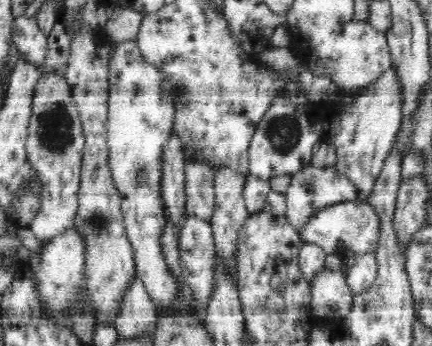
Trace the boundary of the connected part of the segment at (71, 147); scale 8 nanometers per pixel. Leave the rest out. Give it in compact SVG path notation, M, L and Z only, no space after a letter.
M41 72L39 84L35 87L31 118L29 121L28 137L25 144L27 159L35 170L38 179L42 180L43 204L38 215L30 224L34 236L43 242L61 236L75 226L75 218L79 208L78 198L81 180L82 154L85 145L85 132L80 121L70 85L62 73Z

